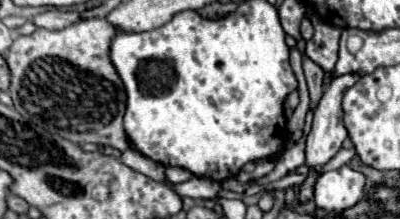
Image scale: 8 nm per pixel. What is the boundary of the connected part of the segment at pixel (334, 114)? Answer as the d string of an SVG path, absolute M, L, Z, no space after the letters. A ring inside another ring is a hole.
M345 73L345 75L339 75L339 77L333 77L331 83L325 87L323 91L323 97L319 99L317 107L315 107L315 117L313 117L313 125L311 125L311 133L307 137L307 165L311 167L311 173L307 177L307 181L303 183L301 187L301 201L305 199L311 199L311 193L313 193L313 183L317 179L317 171L337 155L337 151L341 149L341 143L347 139L347 129L343 129L343 111L341 111L341 99L343 99L343 93L355 85L361 77L357 73Z

